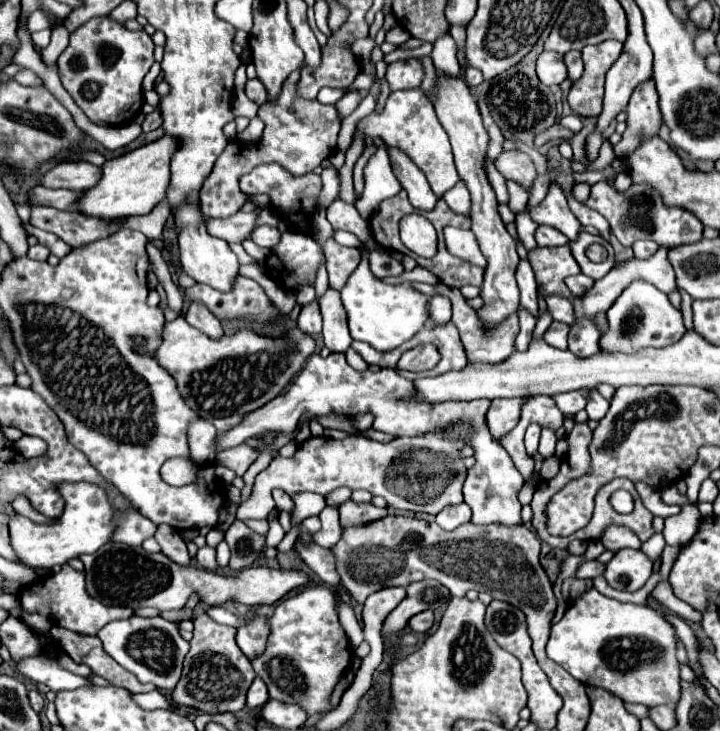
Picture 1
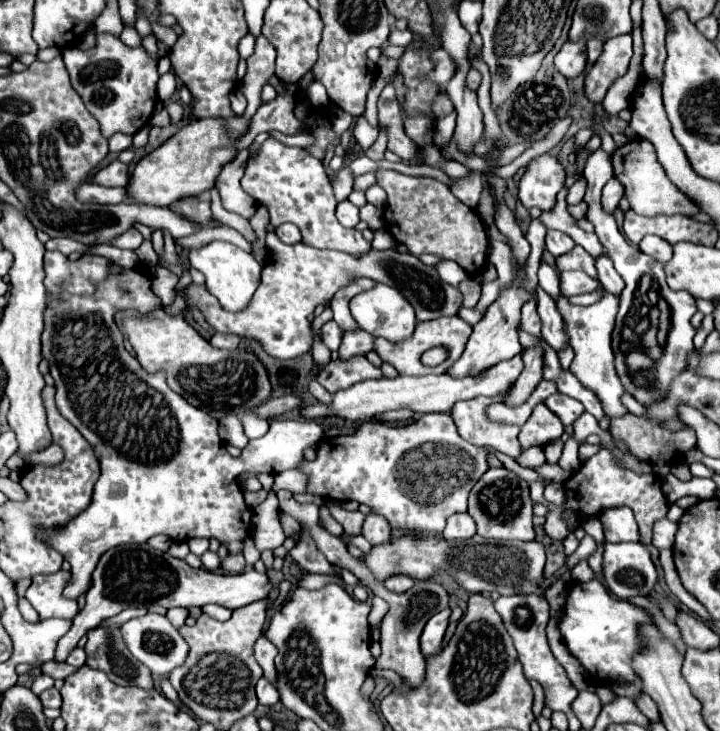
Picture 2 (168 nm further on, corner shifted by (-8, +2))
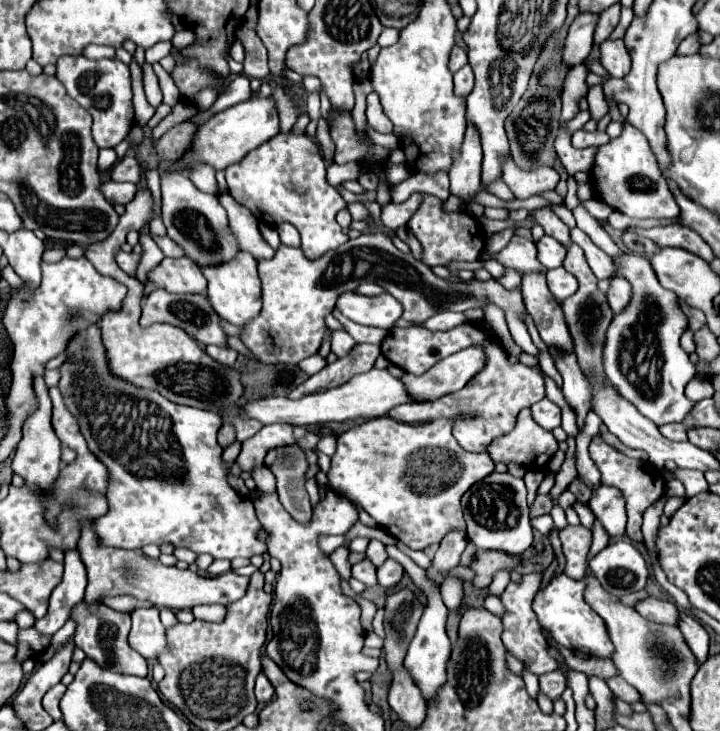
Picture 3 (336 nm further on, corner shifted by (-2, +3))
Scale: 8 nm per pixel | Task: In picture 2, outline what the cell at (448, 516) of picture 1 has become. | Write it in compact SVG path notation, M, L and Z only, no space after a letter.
M456 513L448 519L446 529L444 529L444 539L470 539L476 535L476 525L474 519L468 513Z

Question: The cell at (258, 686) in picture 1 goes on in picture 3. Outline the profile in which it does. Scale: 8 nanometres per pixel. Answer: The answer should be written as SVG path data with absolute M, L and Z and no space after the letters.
M260 672L258 678L256 678L256 700L258 702L270 702L272 696L274 696L274 688L268 682L268 678Z

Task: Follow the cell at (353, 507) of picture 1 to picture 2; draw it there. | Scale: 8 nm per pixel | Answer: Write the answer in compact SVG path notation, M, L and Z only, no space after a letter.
M368 515L362 527L362 535L372 543L372 545L384 545L390 543L390 527L386 525L386 519L378 517L378 515Z

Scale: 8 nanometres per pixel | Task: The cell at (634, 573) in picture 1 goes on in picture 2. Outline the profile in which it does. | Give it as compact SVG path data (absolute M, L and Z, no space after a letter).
M606 543L602 571L610 591L624 599L650 595L658 577L650 551L642 543Z

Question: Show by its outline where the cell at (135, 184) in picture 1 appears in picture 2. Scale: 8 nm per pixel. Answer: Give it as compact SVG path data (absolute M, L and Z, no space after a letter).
M230 117L230 119L196 119L190 125L182 127L174 137L170 137L162 147L146 155L138 161L130 185L128 195L136 199L136 203L170 207L174 201L180 201L190 195L200 195L206 189L214 187L222 167L236 159L238 137L248 129L250 119L246 117Z

